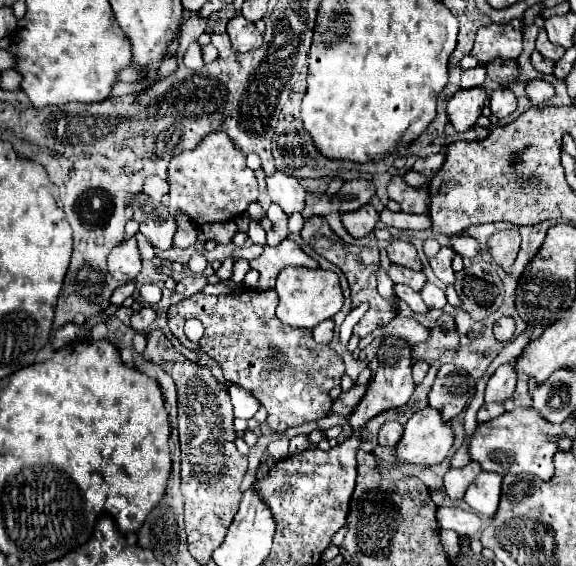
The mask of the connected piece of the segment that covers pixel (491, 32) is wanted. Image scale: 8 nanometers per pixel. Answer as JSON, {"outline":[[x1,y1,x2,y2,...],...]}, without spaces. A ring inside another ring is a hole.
{"outline":[[511,20,507,24,489,24,485,28,479,28,471,54,477,56,481,64,491,62,495,58,511,60,519,58,523,50,521,42,523,42,521,20]]}

